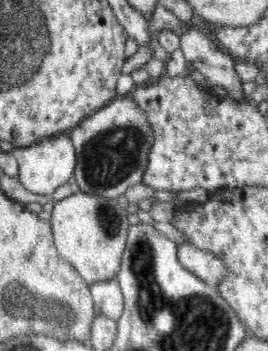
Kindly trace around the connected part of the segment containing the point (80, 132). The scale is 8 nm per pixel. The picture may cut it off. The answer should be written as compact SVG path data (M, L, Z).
M131 94L114 98L104 107L96 110L91 116L85 117L79 126L73 128L69 134L77 160L73 175L80 191L104 198L117 199L120 195L125 195L129 187L135 186L136 183L142 183L149 161L148 155L155 141L155 136L148 118L146 118L146 112L138 109Z

